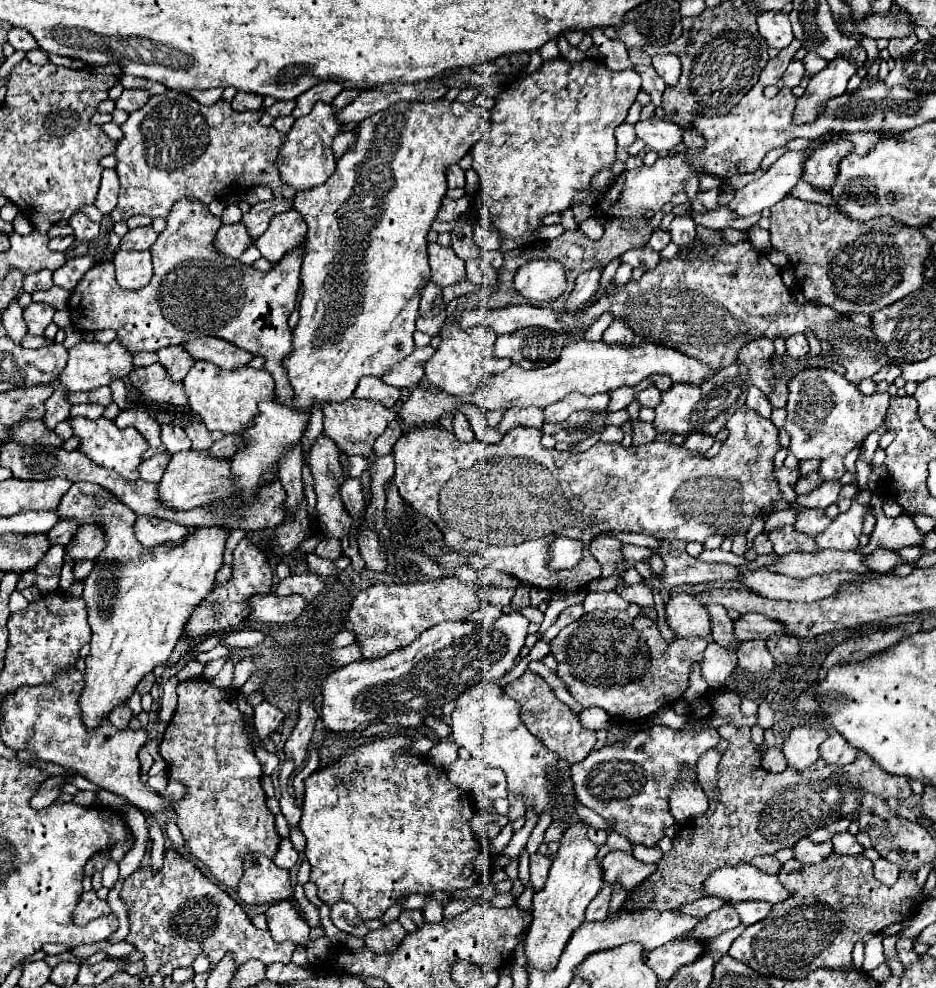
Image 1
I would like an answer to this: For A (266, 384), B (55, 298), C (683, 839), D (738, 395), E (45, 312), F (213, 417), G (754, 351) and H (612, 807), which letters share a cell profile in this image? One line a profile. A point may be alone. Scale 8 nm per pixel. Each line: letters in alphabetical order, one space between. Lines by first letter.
A F
B
C
D
E
G
H

